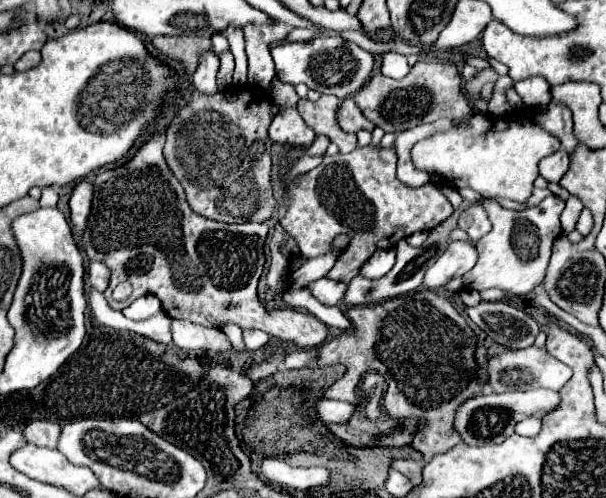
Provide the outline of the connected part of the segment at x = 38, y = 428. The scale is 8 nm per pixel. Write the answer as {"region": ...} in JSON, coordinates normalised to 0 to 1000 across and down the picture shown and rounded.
{"region":[[[61,843],[51,847],[38,859],[38,871],[45,880],[45,888],[54,888],[58,896],[74,896],[74,900],[91,900],[97,871],[101,871],[101,855],[81,843]]]}

